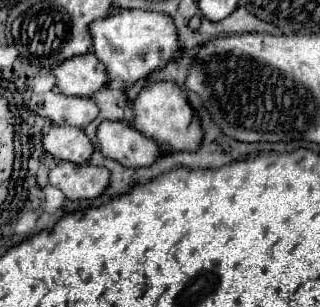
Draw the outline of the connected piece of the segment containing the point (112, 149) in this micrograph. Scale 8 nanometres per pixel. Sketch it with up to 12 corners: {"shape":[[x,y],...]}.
{"shape":[[102,121],[100,153],[146,167],[160,147],[126,121]]}

